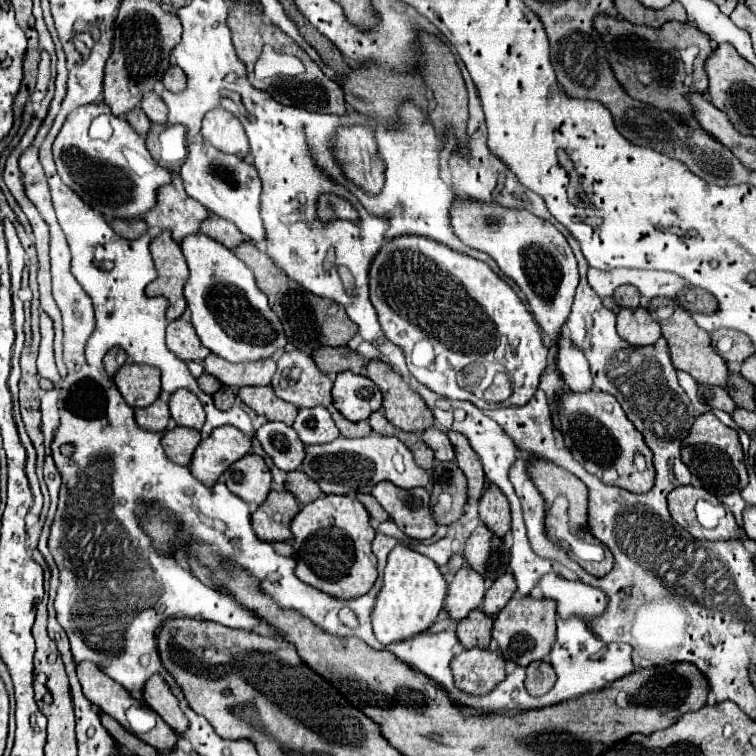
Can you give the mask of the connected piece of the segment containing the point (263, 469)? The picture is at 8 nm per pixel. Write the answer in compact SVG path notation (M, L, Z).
M251 453L235 461L223 473L225 485L231 493L239 495L243 501L261 505L271 491L271 473L263 461L263 457Z

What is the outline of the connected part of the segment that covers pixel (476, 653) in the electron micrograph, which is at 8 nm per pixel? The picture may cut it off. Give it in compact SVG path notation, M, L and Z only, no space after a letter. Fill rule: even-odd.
M465 649L451 661L453 681L467 695L487 695L505 679L505 659L489 649Z

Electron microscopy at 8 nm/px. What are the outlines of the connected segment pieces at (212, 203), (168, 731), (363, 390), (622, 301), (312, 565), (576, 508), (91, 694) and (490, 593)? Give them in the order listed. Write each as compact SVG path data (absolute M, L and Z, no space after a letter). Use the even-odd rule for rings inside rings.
M205 141L189 143L187 151L189 153L181 165L181 179L187 195L203 203L211 213L233 221L247 239L253 239L255 243L263 241L265 229L259 215L261 181L257 169L245 159L237 159L237 155L225 155L223 151L215 151L215 147Z
M157 717L157 725L151 731L147 731L145 735L139 735L139 739L143 739L145 743L149 743L151 747L155 747L161 753L173 749L177 743L175 731L161 717Z
M343 371L333 383L333 405L349 421L363 421L381 407L381 391L367 377Z
M623 285L623 287L615 289L613 299L619 307L635 307L635 305L639 305L639 291L633 285Z
M321 495L301 507L291 521L293 559L297 561L295 575L319 591L335 599L355 599L365 595L377 579L377 557L371 551L375 529L369 525L369 515L357 499L343 495Z
M531 459L527 473L533 485L545 499L545 505L551 507L555 497L565 493L569 499L569 519L573 527L587 525L587 487L573 473L557 467L547 459Z
M89 661L79 663L77 677L79 677L79 683L83 687L85 697L93 705L97 705L103 713L117 719L129 731L131 727L129 727L127 717L125 717L125 711L131 705L135 705L137 699L133 699L117 681L109 679L95 663L89 663Z
M509 573L501 575L501 579L497 579L491 585L491 589L487 589L481 611L485 611L485 615L489 615L489 617L495 617L509 603L513 593L515 593L515 579L513 579L513 575L509 575Z

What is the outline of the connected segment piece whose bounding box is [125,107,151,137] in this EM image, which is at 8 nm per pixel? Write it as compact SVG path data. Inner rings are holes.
M135 107L129 115L125 115L125 119L131 123L131 127L135 127L135 131L137 131L141 137L147 137L147 131L149 131L149 127L151 127L151 121L149 121L149 117L147 117L139 107Z

